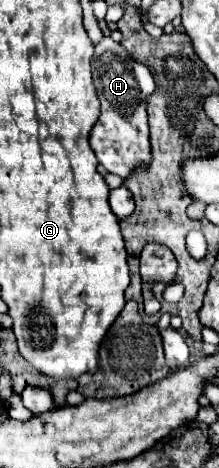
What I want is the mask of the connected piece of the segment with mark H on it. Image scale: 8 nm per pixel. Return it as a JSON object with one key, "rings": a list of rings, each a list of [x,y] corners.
{"rings":[[[104,37],[94,51],[94,61],[92,67],[96,69],[94,73],[94,85],[98,91],[98,99],[100,99],[100,117],[96,121],[96,125],[90,131],[90,145],[98,157],[98,161],[110,171],[120,175],[122,179],[128,177],[128,173],[132,169],[136,169],[138,165],[148,165],[150,163],[150,141],[148,141],[148,121],[146,121],[146,97],[148,93],[154,91],[154,77],[150,75],[150,71],[136,63],[126,49],[122,49],[120,43],[114,43],[110,37]]]}

